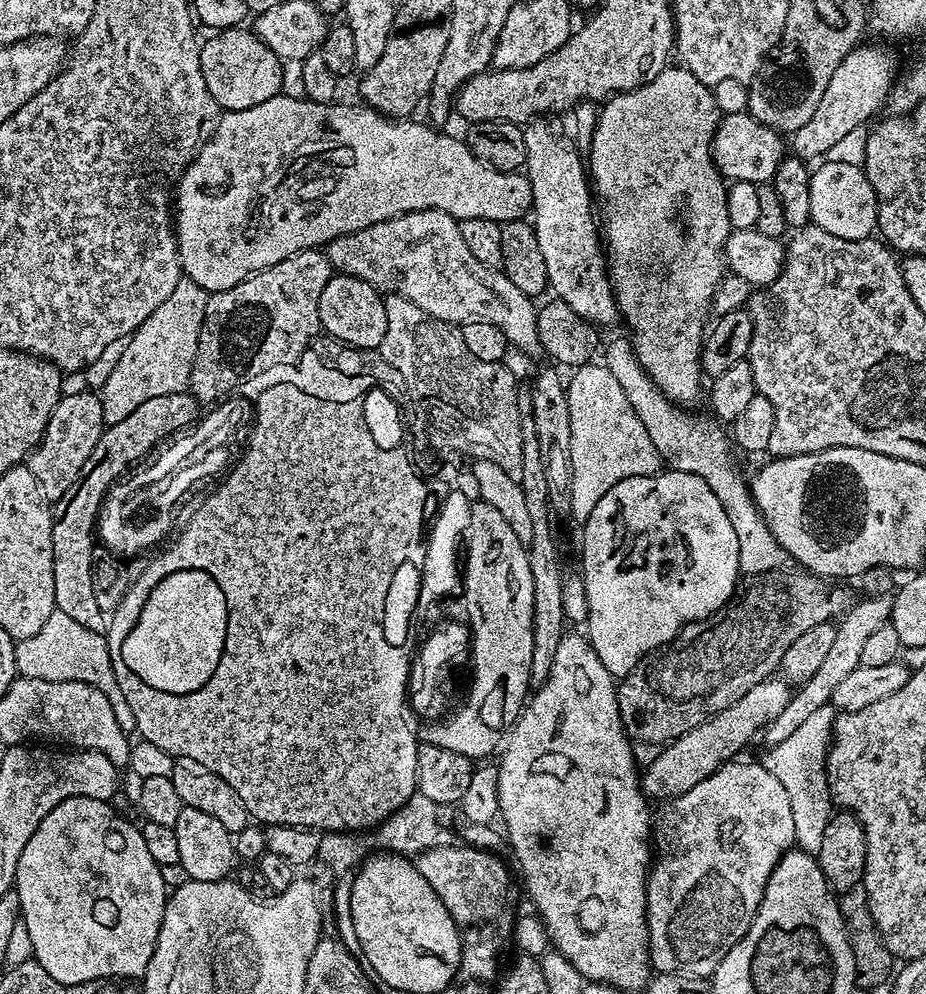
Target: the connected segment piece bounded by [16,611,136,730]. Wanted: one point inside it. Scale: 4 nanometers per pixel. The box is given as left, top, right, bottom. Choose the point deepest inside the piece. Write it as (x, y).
(63, 651)

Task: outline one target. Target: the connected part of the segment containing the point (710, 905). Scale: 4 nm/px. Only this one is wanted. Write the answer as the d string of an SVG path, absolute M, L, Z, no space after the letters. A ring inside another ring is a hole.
M736 758L714 770L706 778L702 778L702 782L698 782L696 786L690 786L680 796L671 797L661 808L664 809L661 810L660 817L657 820L655 817L654 820L654 863L648 874L648 893L646 894L648 958L651 967L656 972L708 978L715 972L718 962L722 962L724 955L744 937L746 930L752 925L752 919L756 917L756 911L762 902L764 887L774 866L796 843L789 795L786 794L782 783L778 782L777 778L774 778L773 774L770 774L770 771L766 770L760 762L747 764L744 758Z

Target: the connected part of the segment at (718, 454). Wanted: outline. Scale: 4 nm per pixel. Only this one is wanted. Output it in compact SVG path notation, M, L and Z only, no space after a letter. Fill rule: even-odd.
M627 339L609 342L606 366L610 374L618 378L618 386L622 386L622 394L626 394L630 406L634 406L634 414L638 414L642 426L646 426L646 434L650 434L650 442L654 442L661 461L671 471L698 474L698 478L718 494L718 502L722 502L722 510L726 510L726 518L730 518L730 526L734 526L734 534L738 534L741 573L757 576L759 572L773 571L779 565L776 563L785 559L786 553L776 543L763 515L757 512L749 485L745 481L743 484L739 474L732 469L732 456L728 453L730 440L725 429L723 432L720 429L723 427L711 419L691 416L688 410L669 400L641 368Z

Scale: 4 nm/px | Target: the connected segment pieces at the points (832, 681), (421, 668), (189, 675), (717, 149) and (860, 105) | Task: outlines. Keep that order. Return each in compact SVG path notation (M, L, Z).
M891 595L882 597L865 596L857 599L852 607L843 616L839 617L834 642L830 645L830 651L826 653L822 666L818 666L818 670L814 670L814 678L810 678L804 684L799 685L789 695L786 710L782 710L782 714L778 714L778 718L771 720L763 729L762 740L764 736L765 745L771 746L784 741L814 710L827 705L831 701L834 690L850 675L850 670L860 667L863 644L870 638L870 634L874 634L874 630L878 630L880 624L889 623L891 618Z
M460 622L460 624L448 624L445 628L436 628L428 637L426 636L423 637L415 653L414 663L411 665L407 703L415 715L417 712L421 716L421 721L436 722L449 711L448 703L460 688L459 682L452 679L462 675L463 672L465 675L469 667L470 629L467 623Z
M178 570L178 574L161 576L147 589L144 604L134 617L134 630L122 642L122 662L154 690L190 694L206 686L214 670L218 670L227 621L226 597L210 574Z
M747 111L732 112L729 116L727 113L716 125L716 134L712 138L712 163L729 181L767 184L786 155L785 141L783 144L780 140L783 140L781 133L758 122Z
M867 42L852 48L850 54L838 62L838 70L834 70L813 116L799 130L791 133L791 151L805 162L825 157L830 146L846 138L846 134L855 128L864 128L873 119L871 116L891 97L897 80L896 56L890 49Z

